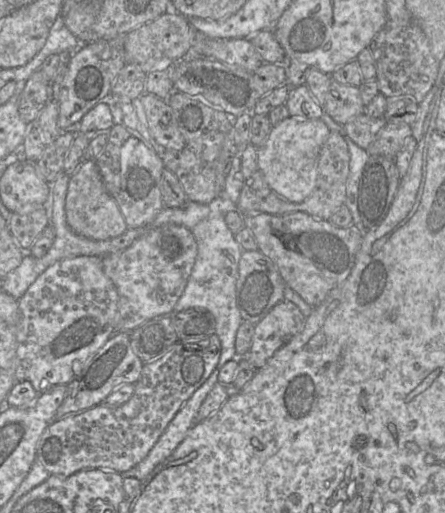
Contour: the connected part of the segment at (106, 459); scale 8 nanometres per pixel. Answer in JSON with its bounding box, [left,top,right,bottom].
[37,334,221,476]

